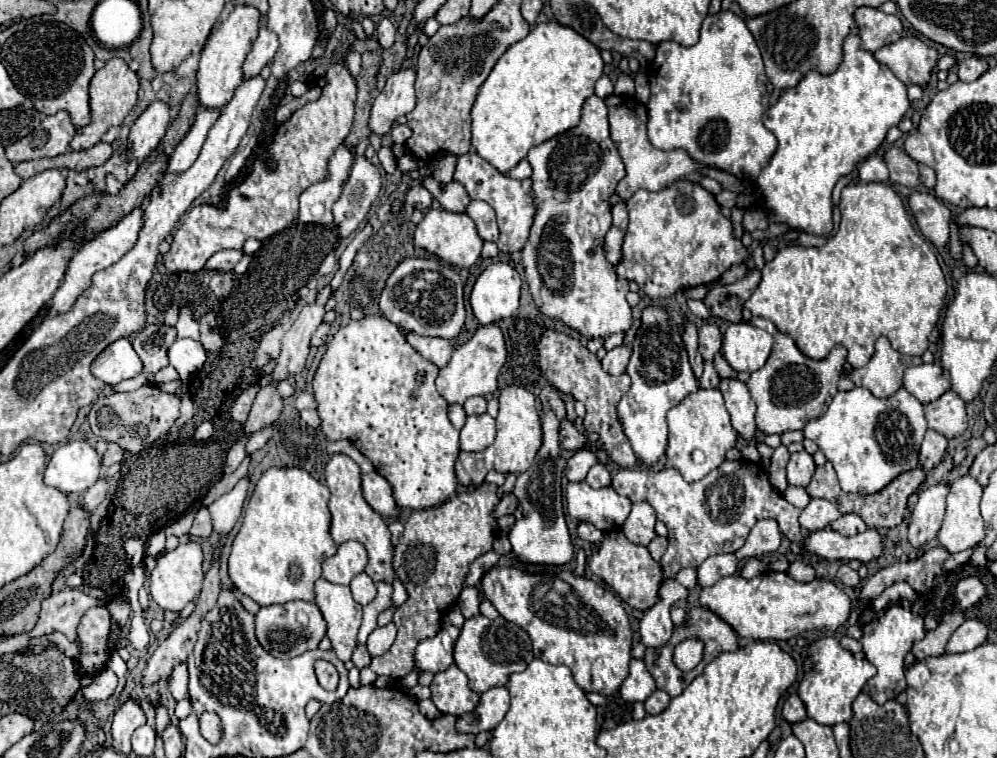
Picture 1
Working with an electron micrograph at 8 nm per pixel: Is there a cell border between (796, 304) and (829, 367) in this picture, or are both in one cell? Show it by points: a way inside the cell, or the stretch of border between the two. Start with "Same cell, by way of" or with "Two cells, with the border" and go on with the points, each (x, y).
Two cells, with the border (759, 317), (771, 320), (780, 332), (788, 334), (804, 356), (808, 356), (812, 360), (824, 360), (836, 346), (840, 345), (847, 350), (847, 361)

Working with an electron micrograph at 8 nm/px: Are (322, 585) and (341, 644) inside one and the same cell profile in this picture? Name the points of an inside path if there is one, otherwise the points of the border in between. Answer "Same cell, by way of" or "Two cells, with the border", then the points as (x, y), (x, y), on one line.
Same cell, by way of (326, 607), (338, 646)

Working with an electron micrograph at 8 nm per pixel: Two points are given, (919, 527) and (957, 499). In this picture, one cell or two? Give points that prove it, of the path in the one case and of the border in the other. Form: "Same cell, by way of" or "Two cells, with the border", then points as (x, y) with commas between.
Two cells, with the border (937, 538), (938, 532), (940, 531), (940, 528), (942, 527), (942, 522), (945, 518), (946, 498), (948, 497), (950, 487)

